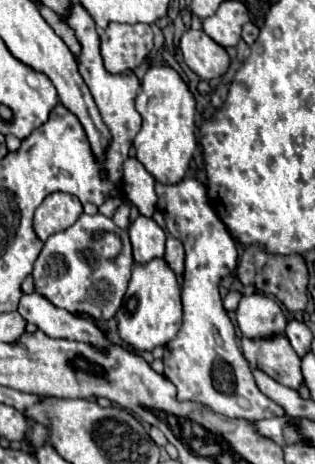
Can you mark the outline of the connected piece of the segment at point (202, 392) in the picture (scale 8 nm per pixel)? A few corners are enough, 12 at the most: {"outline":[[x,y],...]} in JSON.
{"outline":[[196,179],[156,183],[186,251],[184,323],[164,345],[178,401],[282,417],[254,383],[218,283],[236,243]]}

